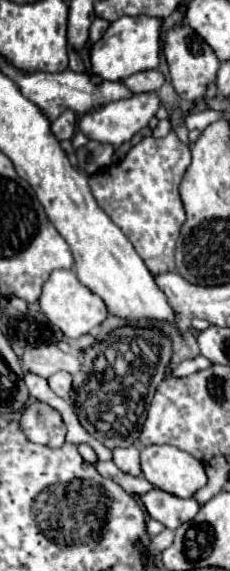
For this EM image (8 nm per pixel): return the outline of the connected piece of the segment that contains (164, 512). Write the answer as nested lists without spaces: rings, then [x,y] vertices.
[[[153,487],[149,493],[139,495],[139,501],[145,505],[151,519],[157,519],[167,529],[177,529],[177,525],[191,521],[199,509],[199,503],[193,497],[181,499],[157,487]]]

